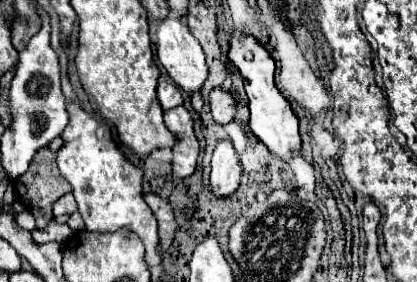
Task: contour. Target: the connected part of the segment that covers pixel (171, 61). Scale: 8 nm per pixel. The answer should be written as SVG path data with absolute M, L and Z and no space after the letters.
M167 16L163 22L159 22L159 26L157 26L157 58L165 66L167 74L171 76L171 80L181 90L185 90L189 96L199 92L201 86L205 84L207 76L209 76L203 48L199 48L199 42L191 36L189 28L179 18Z

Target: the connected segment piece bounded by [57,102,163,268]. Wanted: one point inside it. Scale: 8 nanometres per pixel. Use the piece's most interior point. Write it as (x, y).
(107, 188)

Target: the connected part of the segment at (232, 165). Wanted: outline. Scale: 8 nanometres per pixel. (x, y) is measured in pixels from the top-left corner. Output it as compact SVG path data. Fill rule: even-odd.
M221 140L211 160L211 192L217 198L227 198L239 188L241 162L231 142Z

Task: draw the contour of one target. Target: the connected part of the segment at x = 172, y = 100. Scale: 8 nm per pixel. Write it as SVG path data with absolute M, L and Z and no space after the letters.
M167 80L159 82L159 86L157 86L157 96L159 96L159 104L161 104L163 110L171 110L171 108L183 104L181 90L179 90L175 84L167 82Z

